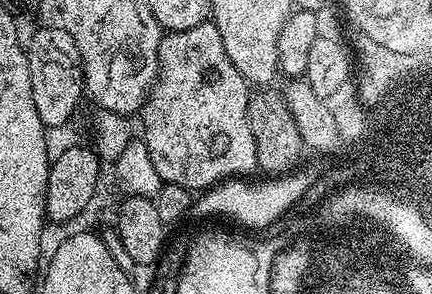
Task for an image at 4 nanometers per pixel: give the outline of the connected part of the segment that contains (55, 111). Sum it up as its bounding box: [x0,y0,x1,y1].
[25,24,85,130]

